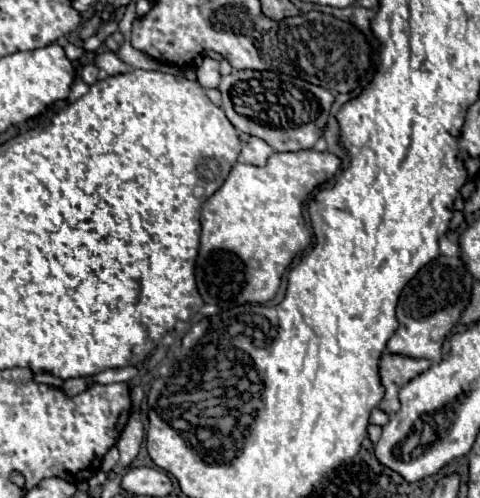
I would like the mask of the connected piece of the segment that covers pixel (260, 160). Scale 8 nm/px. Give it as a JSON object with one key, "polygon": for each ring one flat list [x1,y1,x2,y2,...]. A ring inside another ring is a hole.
{"polygon":[[250,136,250,140,244,144,242,152,240,152,240,160,246,164,254,164,254,166,262,166,266,164,266,160,270,158,274,150,270,148,270,144,266,144,262,138]]}

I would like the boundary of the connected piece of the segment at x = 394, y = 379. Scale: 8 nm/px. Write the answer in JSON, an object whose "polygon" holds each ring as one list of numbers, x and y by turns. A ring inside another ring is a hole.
{"polygon":[[384,354,380,360,380,380,384,386,384,398,380,402,380,408,384,412,396,412,400,408,398,402,398,390,416,378,418,374,426,372,430,368,430,360,414,360,406,356,396,354]]}

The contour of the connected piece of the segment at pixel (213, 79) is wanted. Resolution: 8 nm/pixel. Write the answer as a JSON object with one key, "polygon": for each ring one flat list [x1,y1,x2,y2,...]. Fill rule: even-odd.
{"polygon":[[204,58,204,62,196,68,198,74,198,84,202,88,218,88,220,84,220,72,218,72,218,62,212,58]]}

